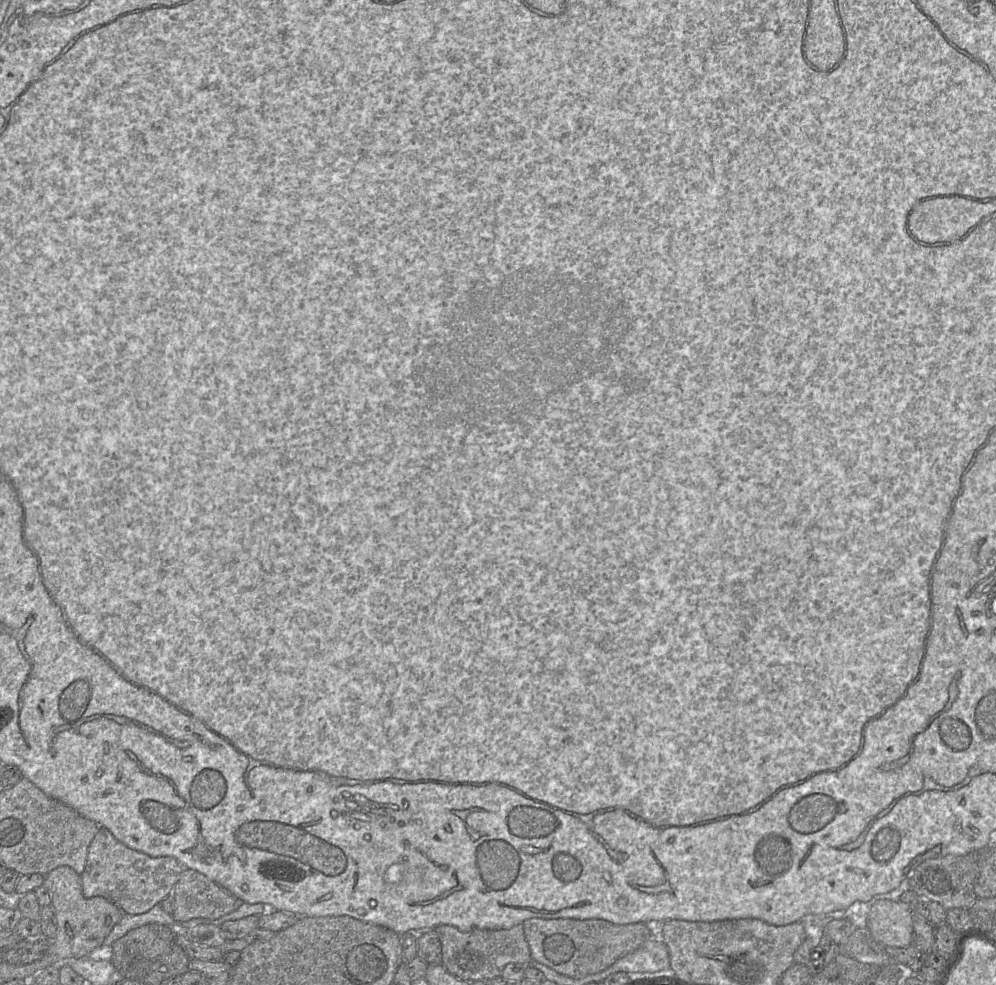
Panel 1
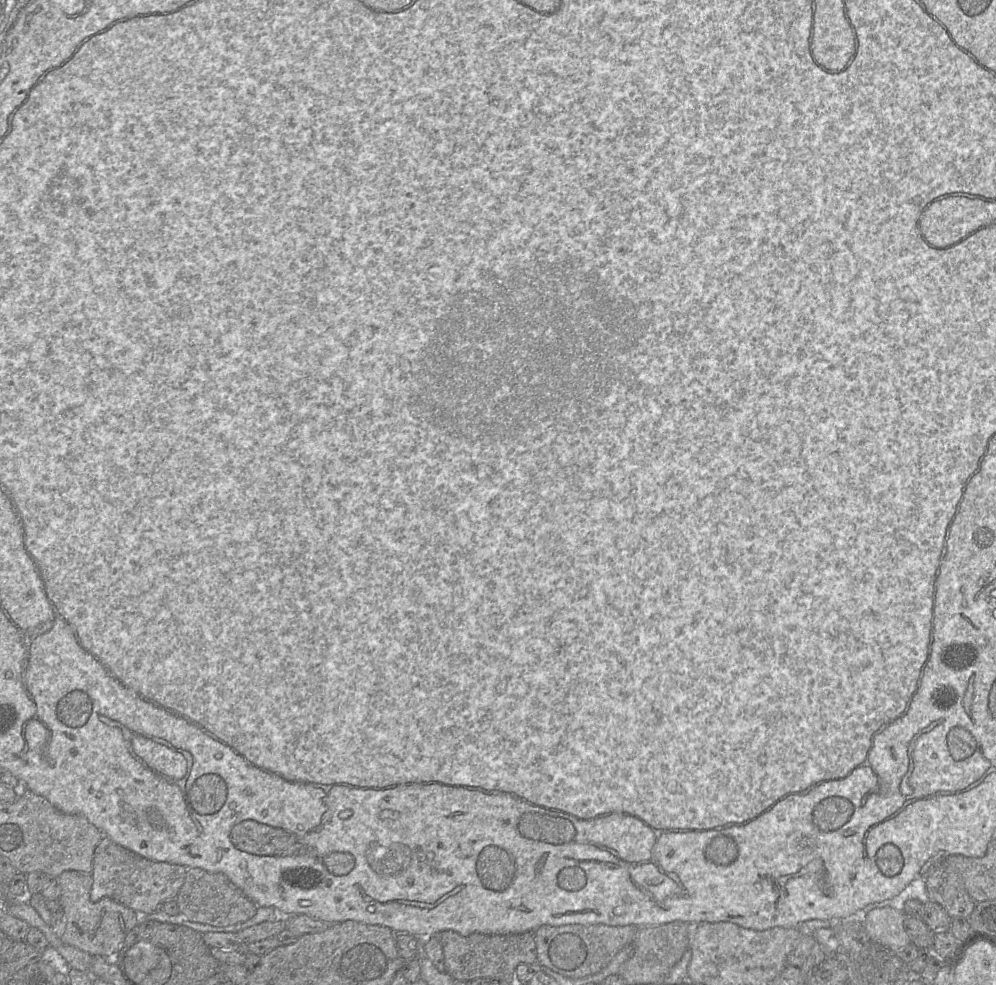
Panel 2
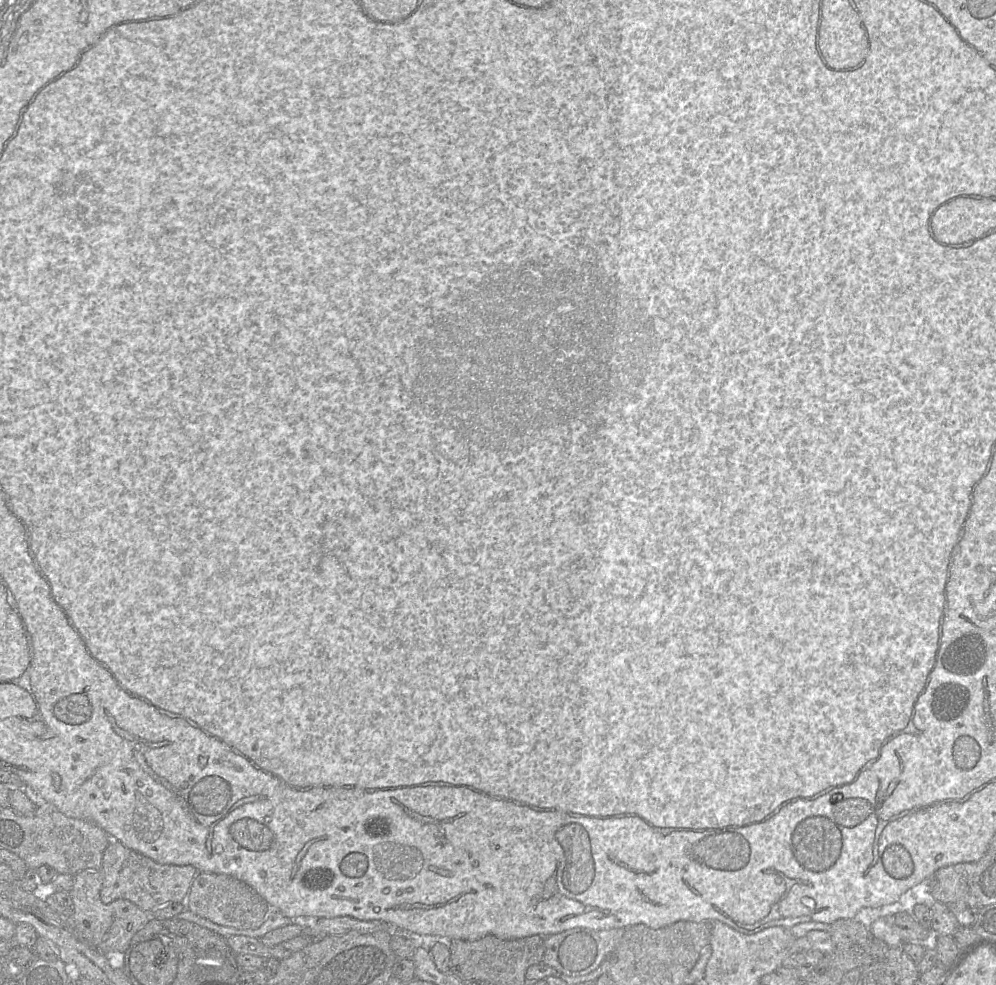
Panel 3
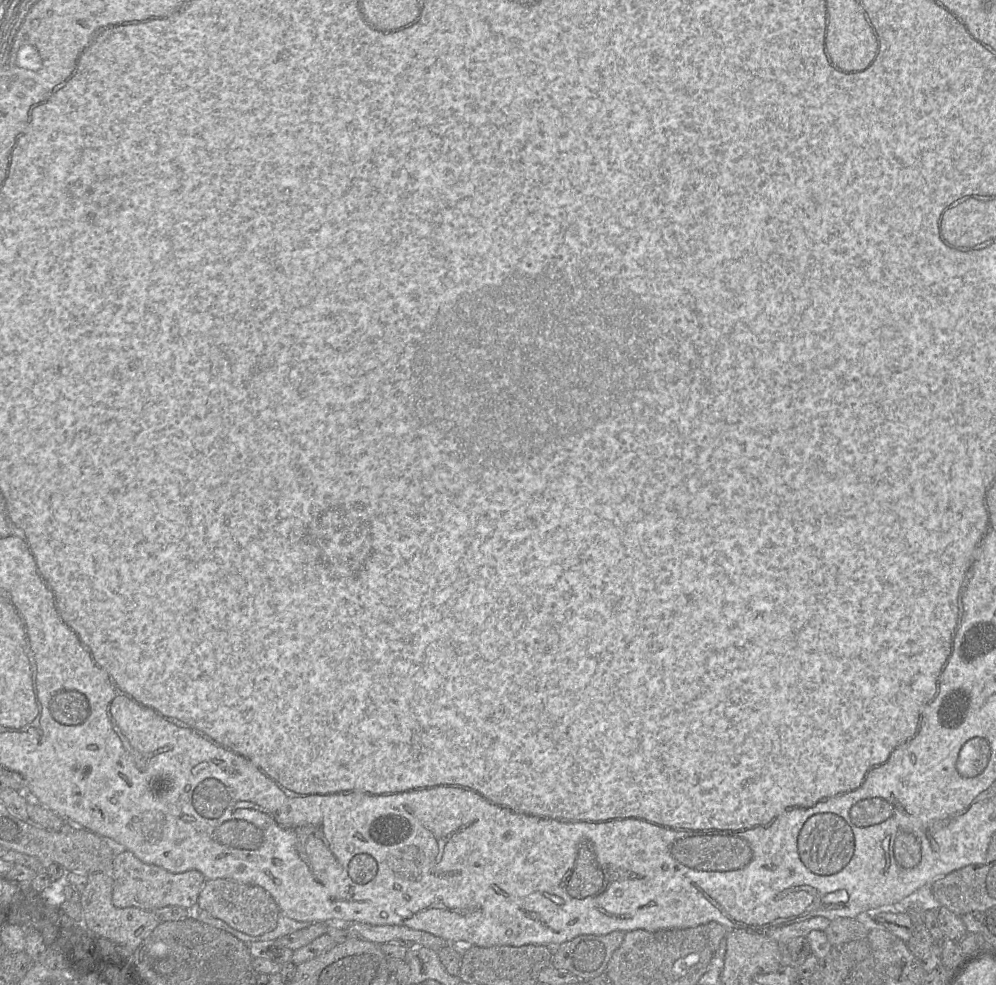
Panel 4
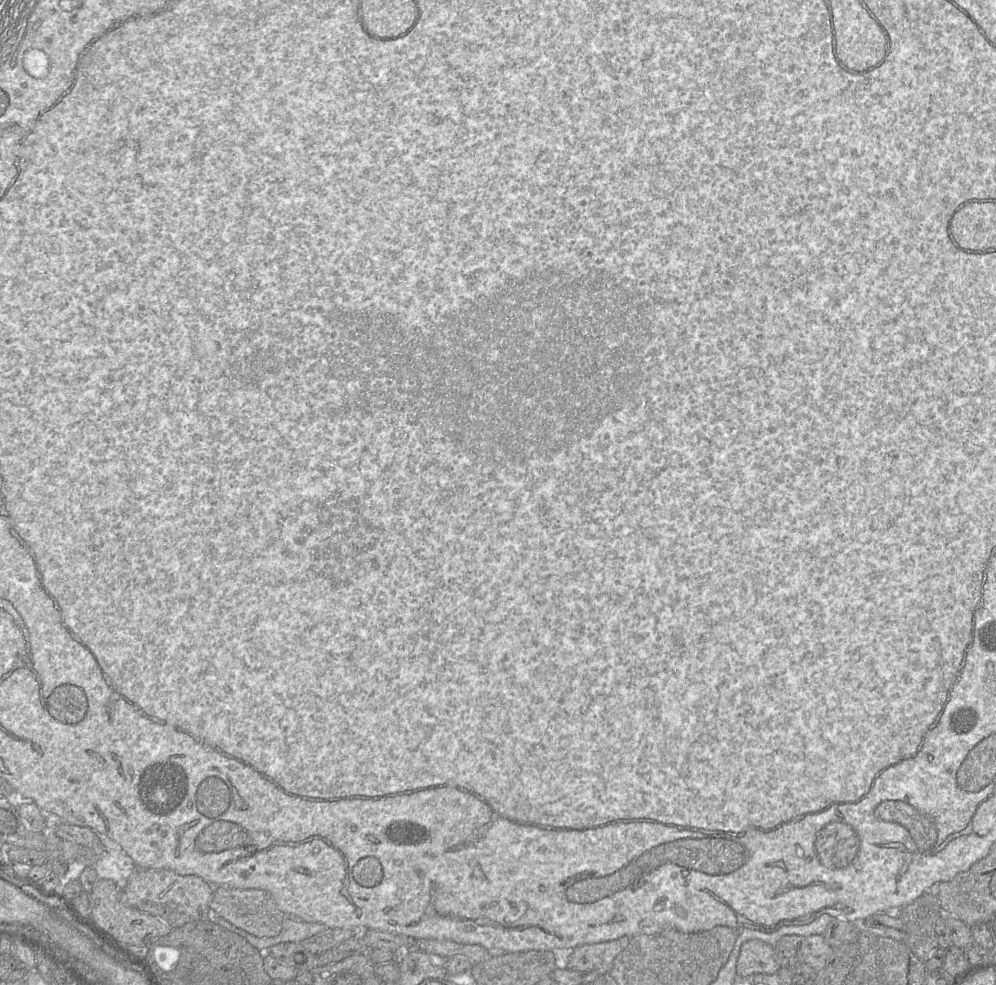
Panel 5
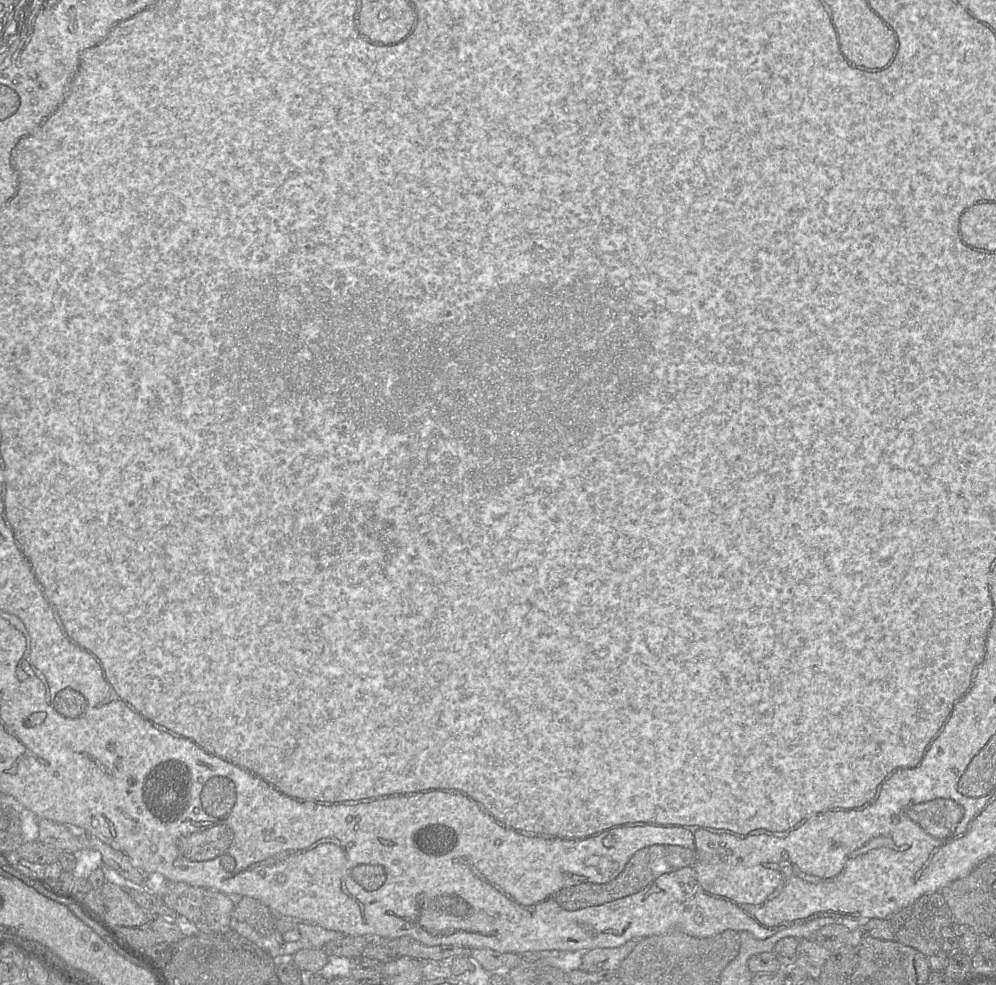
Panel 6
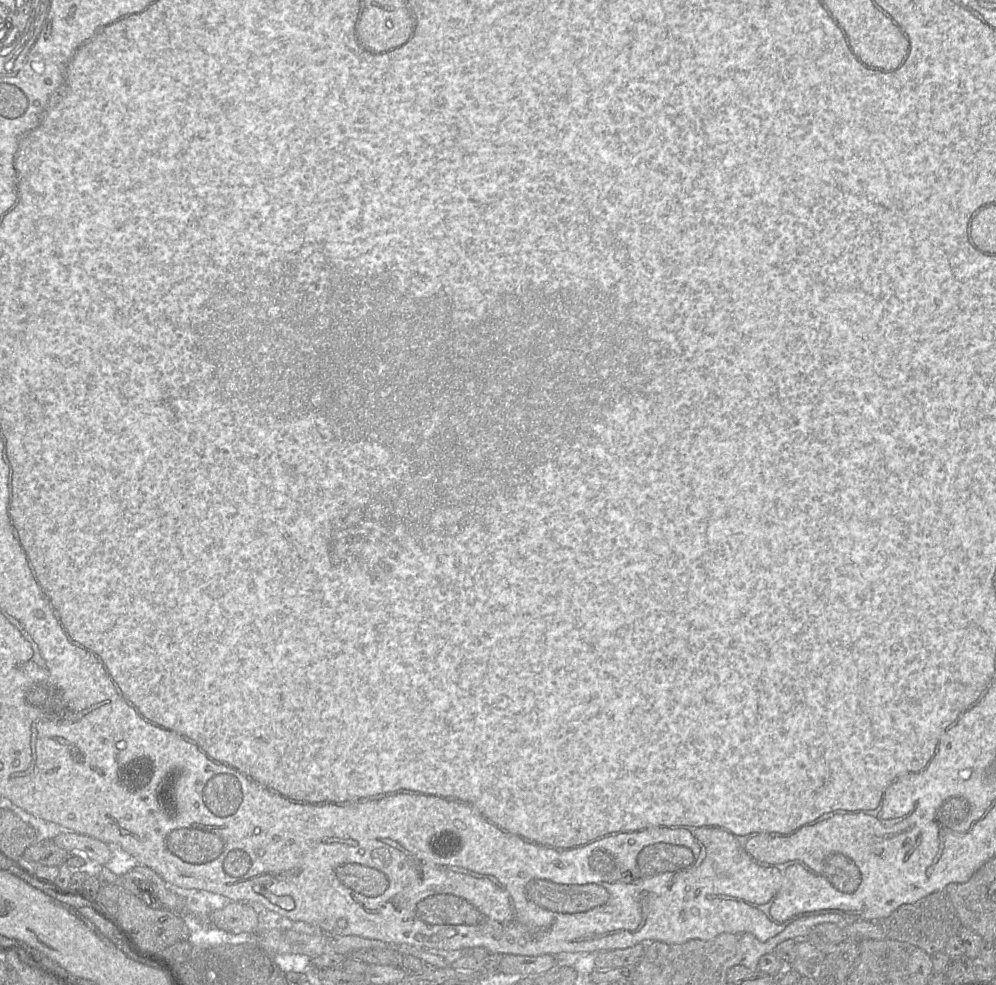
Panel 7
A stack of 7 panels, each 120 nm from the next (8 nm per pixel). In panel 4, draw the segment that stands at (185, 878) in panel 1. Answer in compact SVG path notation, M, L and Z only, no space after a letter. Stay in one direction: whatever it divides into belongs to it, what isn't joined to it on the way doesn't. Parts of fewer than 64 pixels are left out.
M226 879L206 880L199 893L195 910L208 913L251 936L259 936L274 930L280 916L278 905L263 888Z

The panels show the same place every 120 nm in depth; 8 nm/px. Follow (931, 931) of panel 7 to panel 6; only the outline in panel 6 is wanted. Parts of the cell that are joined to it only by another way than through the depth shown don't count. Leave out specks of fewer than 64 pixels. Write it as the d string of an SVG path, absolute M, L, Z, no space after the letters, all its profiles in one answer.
M940 892L925 894L913 904L893 913L888 918L895 940L912 947L926 957L942 950L942 930L952 927L954 921L948 905Z

